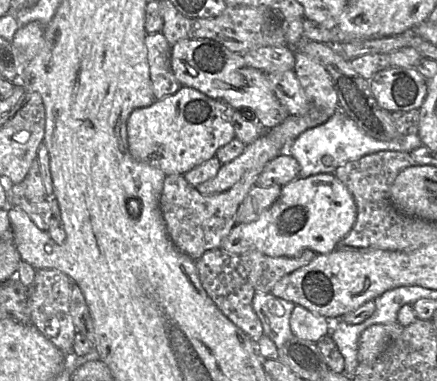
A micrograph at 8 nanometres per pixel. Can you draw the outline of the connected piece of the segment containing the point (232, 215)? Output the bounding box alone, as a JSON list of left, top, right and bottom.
[160,168,264,260]

